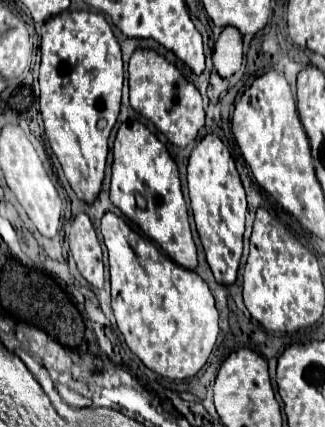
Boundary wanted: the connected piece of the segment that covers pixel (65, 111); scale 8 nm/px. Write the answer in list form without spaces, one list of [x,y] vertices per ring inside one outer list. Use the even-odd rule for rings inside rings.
[[[63,12],[43,24],[39,110],[43,116],[45,136],[53,154],[61,162],[73,192],[85,202],[93,202],[101,190],[107,160],[107,138],[119,116],[123,78],[121,48],[111,26],[101,14]],[[99,118],[107,120],[105,130],[97,130]]]

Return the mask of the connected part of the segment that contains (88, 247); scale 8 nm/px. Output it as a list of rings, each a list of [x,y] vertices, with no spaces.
[[[85,212],[77,214],[69,232],[69,246],[81,276],[97,290],[103,288],[103,260],[95,228]]]

